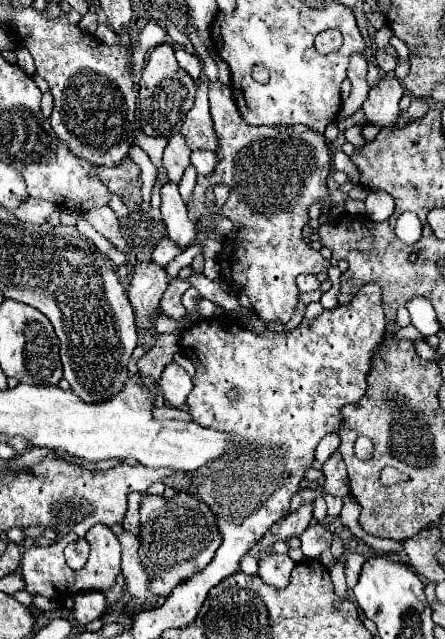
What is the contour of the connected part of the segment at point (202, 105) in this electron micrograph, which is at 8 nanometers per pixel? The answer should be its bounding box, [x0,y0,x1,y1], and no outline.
[183,75,219,153]

